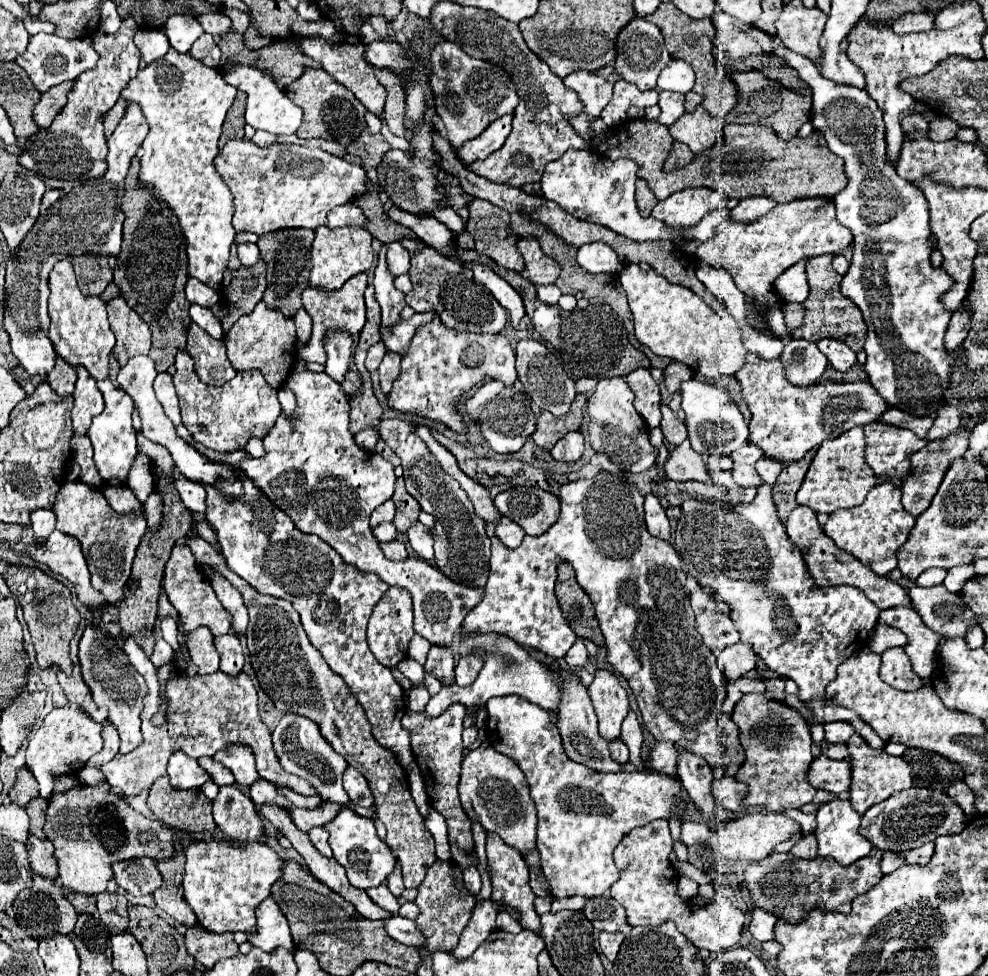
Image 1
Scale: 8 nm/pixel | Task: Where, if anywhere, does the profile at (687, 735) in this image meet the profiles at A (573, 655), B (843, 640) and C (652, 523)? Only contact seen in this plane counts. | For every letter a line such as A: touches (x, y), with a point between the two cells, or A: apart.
A: touches (569, 647)
B: touches (679, 558)
C: touches (645, 523)

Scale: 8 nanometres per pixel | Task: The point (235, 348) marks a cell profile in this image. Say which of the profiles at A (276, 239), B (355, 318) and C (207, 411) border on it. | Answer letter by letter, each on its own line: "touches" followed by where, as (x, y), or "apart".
A: touches (276, 308)
B: touches (297, 353)
C: touches (261, 374)

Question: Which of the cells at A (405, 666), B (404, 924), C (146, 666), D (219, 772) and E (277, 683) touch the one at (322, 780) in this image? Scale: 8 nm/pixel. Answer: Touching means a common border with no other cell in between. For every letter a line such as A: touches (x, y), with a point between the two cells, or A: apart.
A: apart
B: apart
C: touches (286, 770)
D: apart
E: touches (319, 732)

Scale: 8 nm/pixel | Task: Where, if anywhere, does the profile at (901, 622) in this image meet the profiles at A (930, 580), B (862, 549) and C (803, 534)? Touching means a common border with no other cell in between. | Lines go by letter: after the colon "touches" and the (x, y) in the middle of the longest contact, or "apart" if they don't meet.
A: apart
B: apart
C: touches (897, 606)

